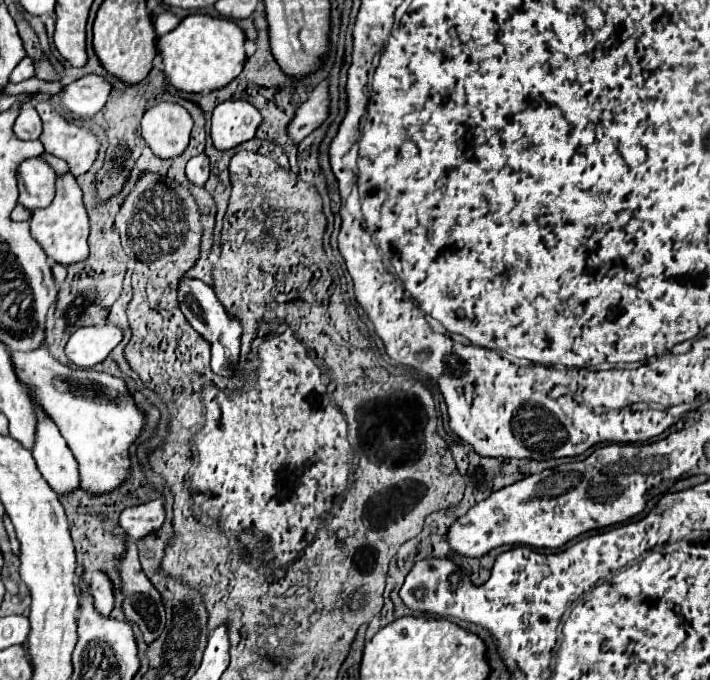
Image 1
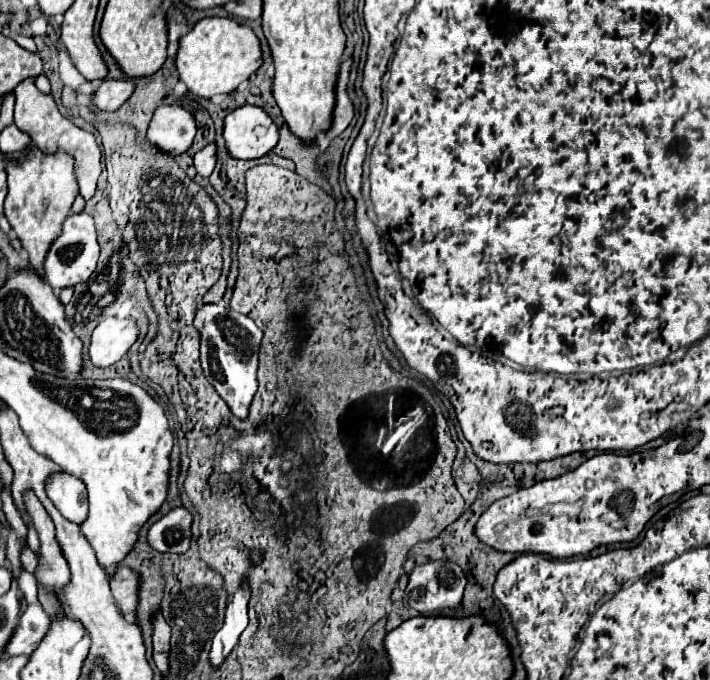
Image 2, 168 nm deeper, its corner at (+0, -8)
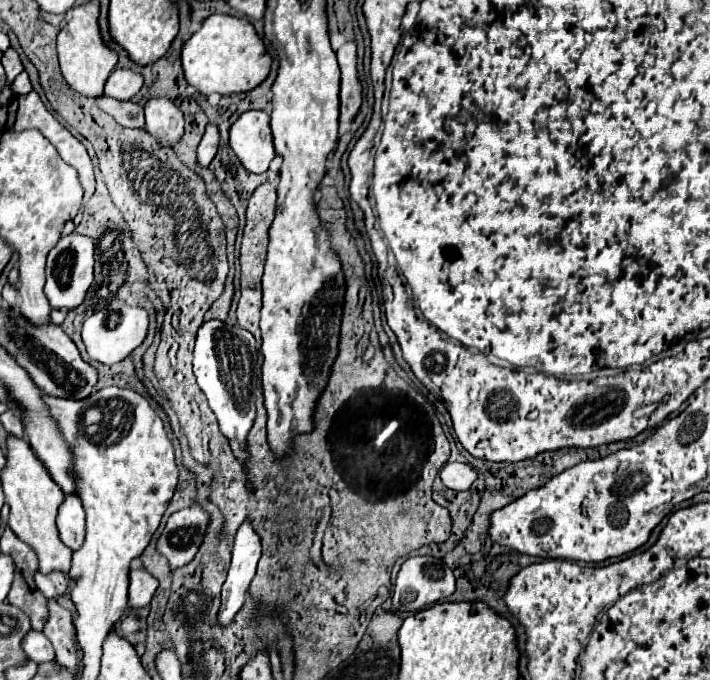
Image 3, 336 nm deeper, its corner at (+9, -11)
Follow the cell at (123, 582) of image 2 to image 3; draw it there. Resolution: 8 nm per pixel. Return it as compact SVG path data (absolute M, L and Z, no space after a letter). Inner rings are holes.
M144 569L130 571L130 589L128 589L128 605L130 607L144 607L152 601L154 591L158 589L158 579L154 579Z

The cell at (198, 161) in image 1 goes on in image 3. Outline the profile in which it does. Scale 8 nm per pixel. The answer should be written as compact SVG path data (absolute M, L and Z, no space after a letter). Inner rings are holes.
M208 123L206 133L204 133L204 137L202 137L200 145L198 145L198 163L202 167L210 165L210 161L214 159L214 155L218 151L218 143L220 143L220 131L218 131L216 125Z

